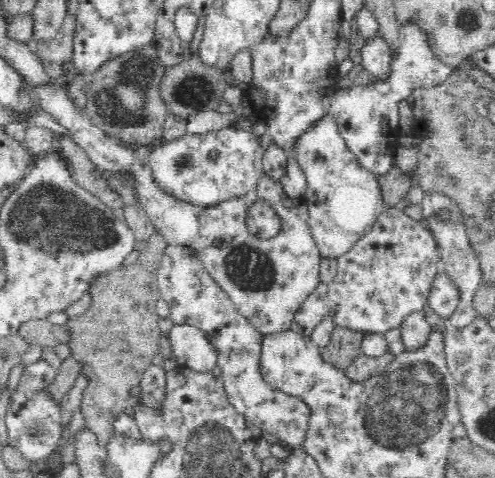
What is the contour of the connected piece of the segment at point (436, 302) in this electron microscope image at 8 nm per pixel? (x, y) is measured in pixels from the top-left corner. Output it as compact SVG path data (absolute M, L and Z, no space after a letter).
M440 272L439 276L435 278L434 285L431 285L430 291L427 302L429 308L440 316L442 321L447 321L459 305L459 289L445 274Z

